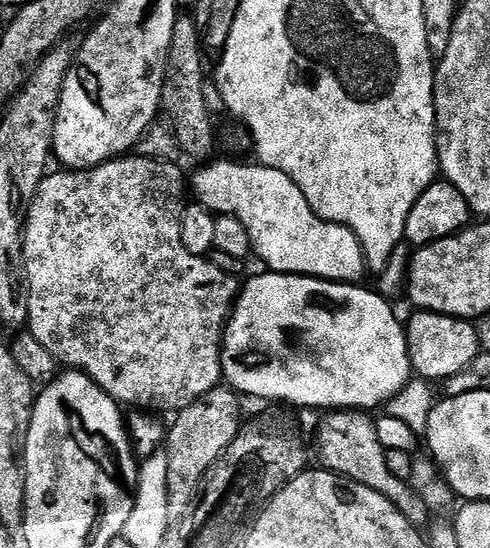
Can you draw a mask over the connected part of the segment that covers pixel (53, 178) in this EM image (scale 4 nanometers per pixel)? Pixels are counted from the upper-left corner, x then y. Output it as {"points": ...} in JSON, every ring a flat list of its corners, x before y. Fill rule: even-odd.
{"points":[[136,153,110,159,108,163,101,163,98,167,61,169,58,175,46,174,45,180,41,182,41,189,37,192,37,198,29,209,29,215,25,218,25,285,29,301,27,331,35,337,35,341,39,341,39,345,43,345,43,349,54,355,58,364,76,369,82,375,88,375,118,405,133,407,129,409,144,409,149,413,181,412,185,407,199,401,205,394,211,393,222,382,221,356,225,328,239,296,239,283,237,285,223,268,208,263,210,260,206,256,191,253,191,249,183,245,181,198,184,197,185,191,187,195,187,175,185,177,181,169,176,163,164,163,162,159,144,159,142,155],[80,319,85,323,97,319,97,335,77,339,81,335,80,329,77,328]]}

